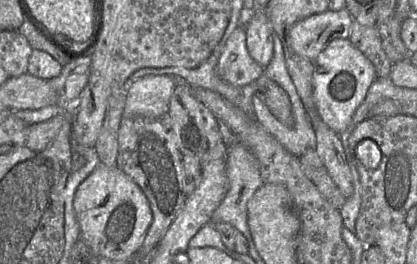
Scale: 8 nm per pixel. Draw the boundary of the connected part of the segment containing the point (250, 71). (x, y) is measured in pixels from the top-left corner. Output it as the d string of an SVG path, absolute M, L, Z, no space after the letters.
M243 23L239 24L226 41L225 48L218 62L218 75L222 80L235 86L243 86L257 80L263 73L263 67L250 56L246 47L246 31Z

